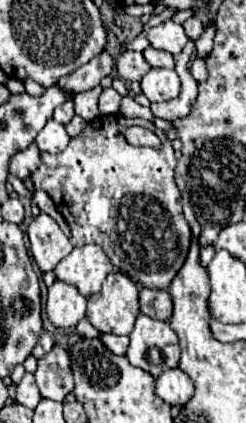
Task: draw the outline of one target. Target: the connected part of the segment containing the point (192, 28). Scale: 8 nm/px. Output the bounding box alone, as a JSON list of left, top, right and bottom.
[184,16,204,40]

